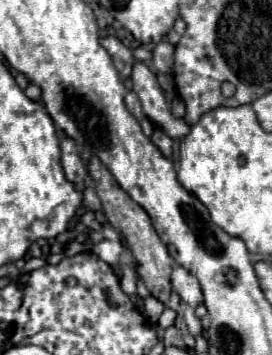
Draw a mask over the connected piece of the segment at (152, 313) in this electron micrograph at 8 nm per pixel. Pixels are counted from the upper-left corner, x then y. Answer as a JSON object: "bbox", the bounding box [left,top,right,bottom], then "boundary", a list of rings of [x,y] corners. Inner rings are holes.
{"bbox":[144,295,164,323],"boundary":[[[148,295],[148,297],[144,299],[144,311],[146,311],[146,317],[148,317],[150,323],[158,323],[158,317],[162,315],[164,305],[162,305],[156,297]]]}

